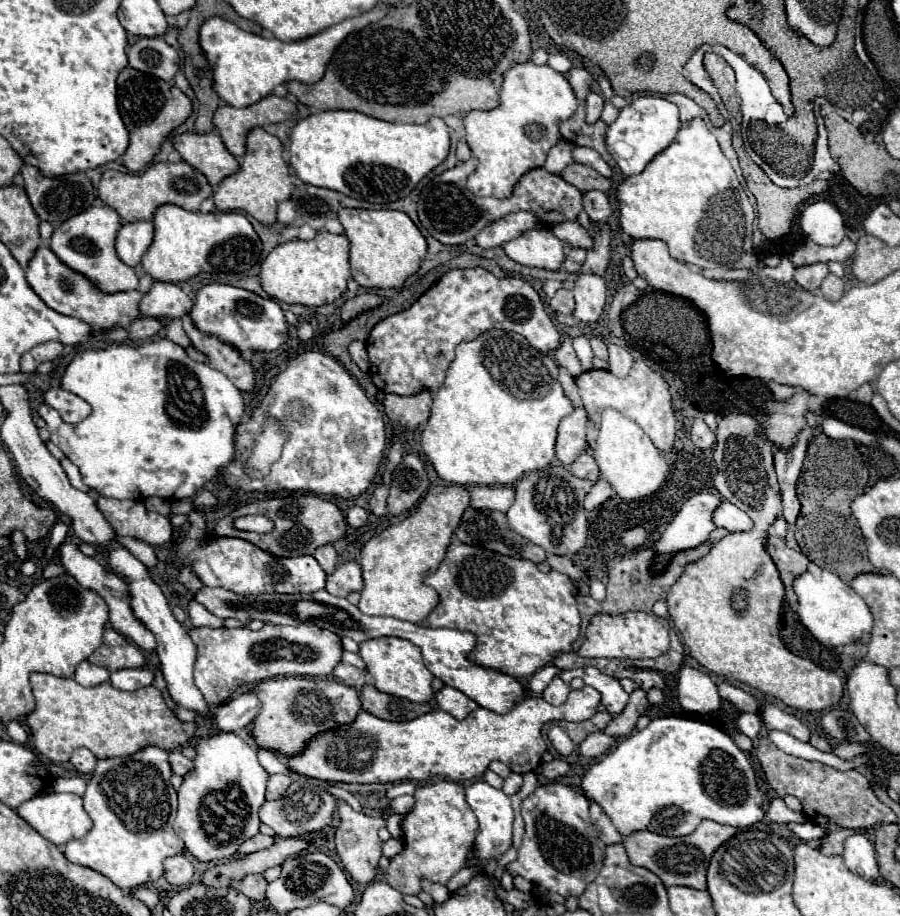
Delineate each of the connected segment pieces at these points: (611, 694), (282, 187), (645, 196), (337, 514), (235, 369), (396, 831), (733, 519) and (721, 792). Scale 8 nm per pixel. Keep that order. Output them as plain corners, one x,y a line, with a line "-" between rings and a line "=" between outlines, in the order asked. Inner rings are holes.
588,666
585,668
577,668
577,670
563,670
559,674
567,684
575,678
575,676
581,676
586,685
593,686
599,694
601,694
601,704
607,708
607,712
611,716
615,714
621,714
627,700
629,700
629,694
621,688
619,680
607,676
597,670
597,668
=
253,128
247,136
247,152
241,158
241,170
227,176
215,190
213,200
217,210
231,212
243,210
257,218
261,224
273,224
277,220
279,202
291,196
293,182
289,178
287,162
283,160
283,146
277,136
267,134
263,128
=
701,118
691,120
677,132
673,144
659,152
641,174
629,176
621,182
617,190
617,202
621,212
621,228
627,236
635,240
657,238
669,246
669,252
675,260
695,264
701,268
751,268
757,274
771,276
775,282
791,282
795,266
787,256
781,258
781,268
767,270
757,268
757,256
753,254
752,232
755,219
755,209
751,206
747,194
743,192
735,170
731,168
729,160
723,156
717,138
711,134
707,124
=
307,494
307,496
283,496
283,498
265,498
259,502
245,504
237,510
233,510
229,516
221,518
215,526
217,536
235,536
253,542
261,550
267,550
279,558
285,556
303,556
303,554
313,554
319,546
331,544
339,540
345,534
347,522
339,506
327,498
321,498
317,494
-
247,514
263,514
275,522
275,530
269,534
255,534
255,532
243,532
233,526
235,518
247,516
=
183,316
183,328
189,334
193,346
197,350
201,350
203,354
207,354
211,368
223,372
239,390
245,390
245,392
253,390
253,384
255,384
253,368
249,362
245,362
241,358
241,354
235,348
223,344
215,336
207,336
207,334
199,332
193,326
189,316
=
391,814
391,816
387,818
387,830
389,830
389,832
391,832
391,836
393,836
393,838
397,838
397,840
401,840
401,838
403,838
401,822
403,822
403,816
401,816
401,814
=
721,502
721,506
713,514
715,526
723,526
729,532
747,532
753,528
753,520
731,502
=
655,718
645,730
629,734
615,750
589,768
583,776
583,790
605,810
623,836
637,830
649,830
663,836
687,836
705,818
739,828
747,828
765,818
763,798
745,752
719,728
691,718

